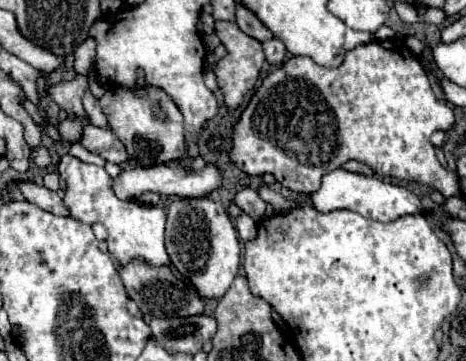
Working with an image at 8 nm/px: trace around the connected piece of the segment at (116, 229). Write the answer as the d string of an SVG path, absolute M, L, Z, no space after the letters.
M70 153L60 157L58 173L60 179L66 183L66 195L62 201L70 211L70 217L86 225L102 223L108 229L108 251L114 255L118 267L124 267L134 259L142 259L152 267L170 265L170 257L164 247L164 223L166 223L164 209L160 209L158 205L146 207L138 201L118 199L114 191L108 189L112 187L112 177L104 171L104 167L82 163Z

